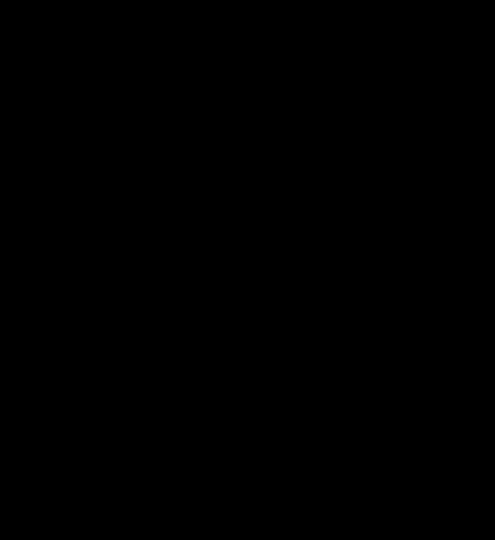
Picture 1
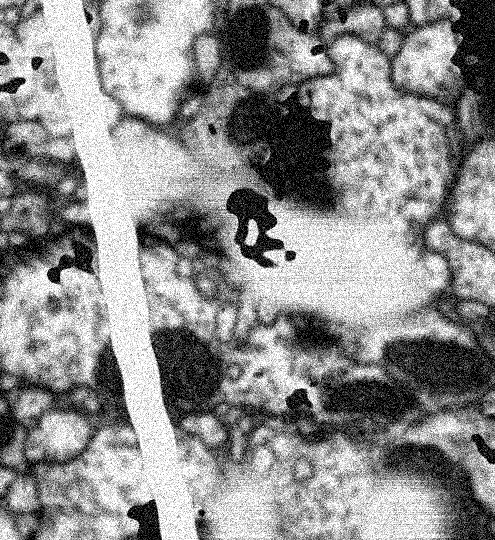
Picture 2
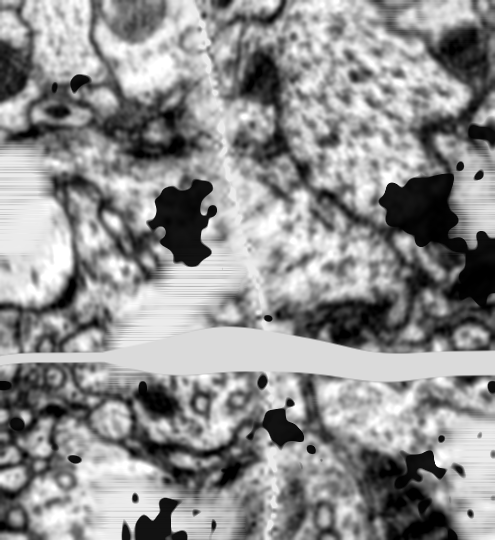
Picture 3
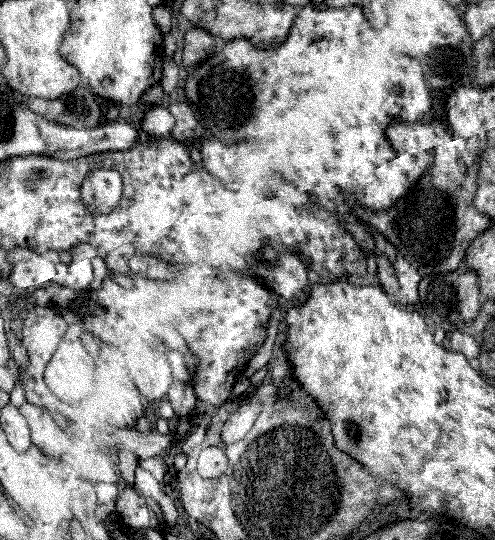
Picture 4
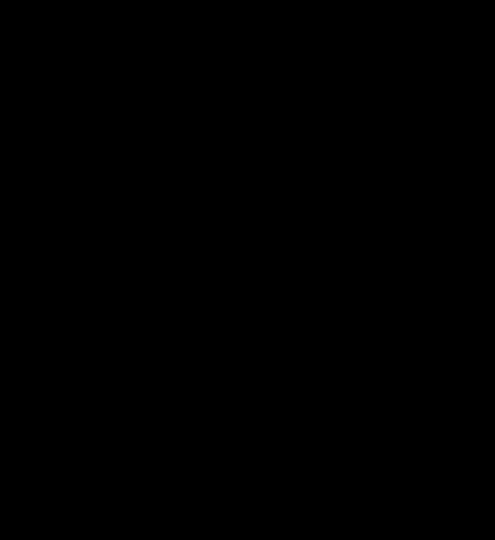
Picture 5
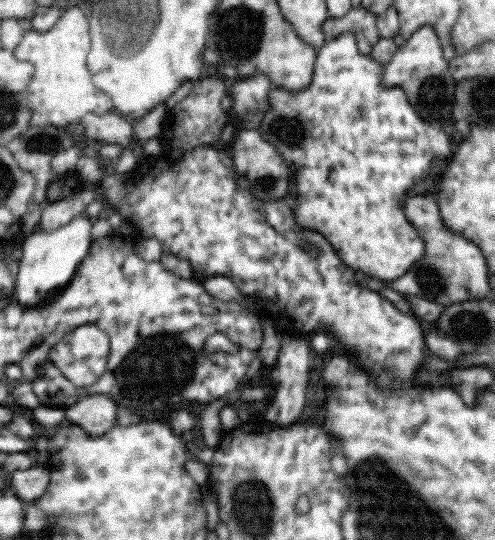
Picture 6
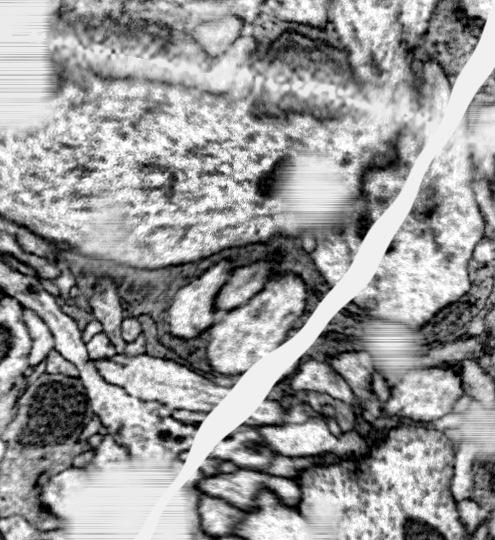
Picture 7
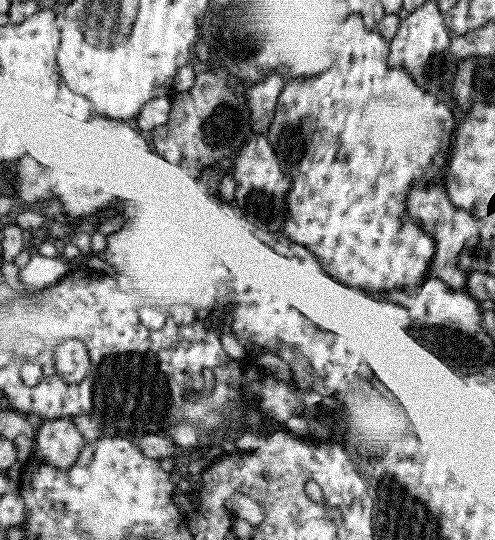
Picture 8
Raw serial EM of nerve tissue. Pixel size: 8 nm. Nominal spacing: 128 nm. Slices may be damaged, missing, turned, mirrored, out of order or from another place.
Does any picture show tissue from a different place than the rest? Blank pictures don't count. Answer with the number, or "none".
7

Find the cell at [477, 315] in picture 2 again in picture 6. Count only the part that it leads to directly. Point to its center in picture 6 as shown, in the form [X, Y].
[431, 312]

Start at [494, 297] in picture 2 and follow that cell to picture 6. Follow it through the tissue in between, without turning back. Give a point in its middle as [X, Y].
[452, 272]

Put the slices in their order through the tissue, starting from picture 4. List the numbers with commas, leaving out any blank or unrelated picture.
4, 3, 6, 8, 2

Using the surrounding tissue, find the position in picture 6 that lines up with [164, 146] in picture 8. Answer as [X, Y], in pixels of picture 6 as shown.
[165, 145]

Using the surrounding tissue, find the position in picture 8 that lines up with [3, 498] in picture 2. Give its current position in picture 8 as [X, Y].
[0, 512]

